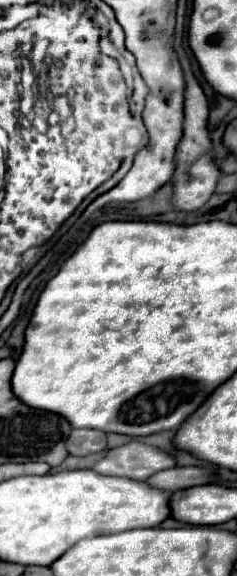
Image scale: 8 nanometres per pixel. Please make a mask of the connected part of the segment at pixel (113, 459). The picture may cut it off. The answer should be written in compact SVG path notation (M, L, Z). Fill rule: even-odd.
M130 441L122 447L110 449L106 457L94 465L94 469L100 475L116 475L136 481L146 481L156 471L164 471L174 465L176 465L174 455L150 447L142 441Z

